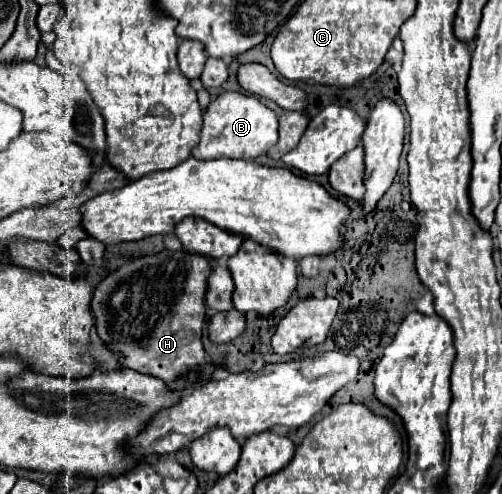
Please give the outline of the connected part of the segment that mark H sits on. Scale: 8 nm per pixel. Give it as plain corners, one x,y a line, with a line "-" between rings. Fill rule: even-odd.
184,249
148,253
122,265
94,289
92,311
100,339
126,355
124,367
150,373
172,387
190,373
196,373
192,387
208,383
216,371
216,367
206,361
202,347
202,325
206,317
204,295
210,273
212,257
194,255

